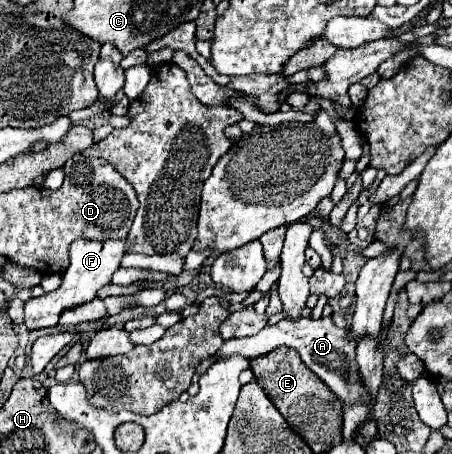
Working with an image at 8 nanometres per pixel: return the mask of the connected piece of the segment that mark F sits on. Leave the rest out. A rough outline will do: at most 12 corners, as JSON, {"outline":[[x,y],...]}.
{"outline":[[126,241],[70,245],[56,291],[24,303],[26,327],[58,325],[66,307],[110,283]]}

